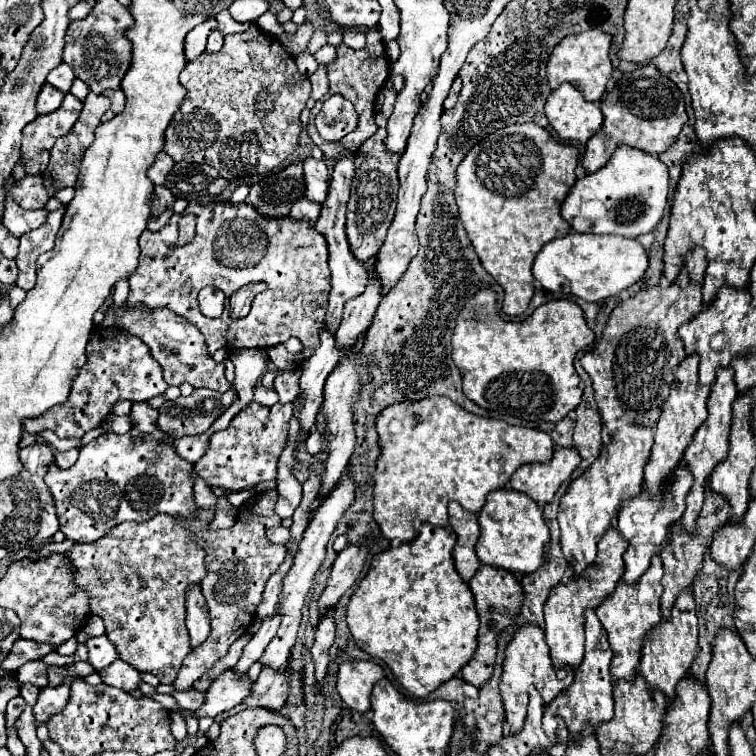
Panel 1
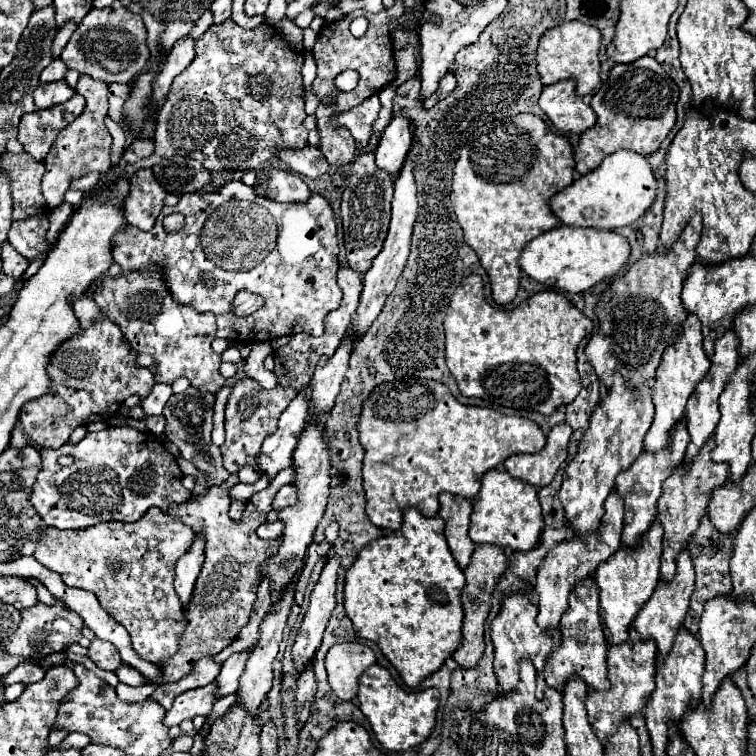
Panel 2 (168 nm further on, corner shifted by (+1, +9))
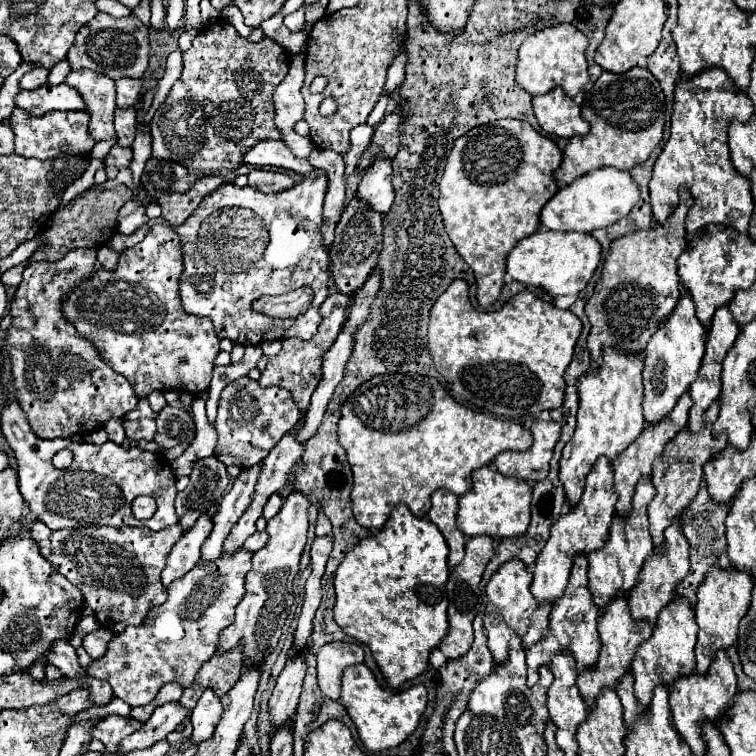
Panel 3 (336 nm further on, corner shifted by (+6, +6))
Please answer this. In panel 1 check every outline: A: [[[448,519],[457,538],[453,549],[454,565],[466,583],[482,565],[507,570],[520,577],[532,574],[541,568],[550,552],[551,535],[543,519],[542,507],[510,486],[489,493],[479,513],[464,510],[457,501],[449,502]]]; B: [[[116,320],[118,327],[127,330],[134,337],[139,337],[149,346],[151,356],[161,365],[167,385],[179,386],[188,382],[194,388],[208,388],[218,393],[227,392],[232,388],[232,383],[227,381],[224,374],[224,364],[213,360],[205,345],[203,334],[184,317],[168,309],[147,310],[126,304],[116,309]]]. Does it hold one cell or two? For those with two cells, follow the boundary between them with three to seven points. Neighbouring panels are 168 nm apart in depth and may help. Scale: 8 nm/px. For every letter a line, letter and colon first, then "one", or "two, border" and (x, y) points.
A: two, border (478, 513), (477, 519), (480, 533), (475, 544), (475, 553), (482, 564)
B: one

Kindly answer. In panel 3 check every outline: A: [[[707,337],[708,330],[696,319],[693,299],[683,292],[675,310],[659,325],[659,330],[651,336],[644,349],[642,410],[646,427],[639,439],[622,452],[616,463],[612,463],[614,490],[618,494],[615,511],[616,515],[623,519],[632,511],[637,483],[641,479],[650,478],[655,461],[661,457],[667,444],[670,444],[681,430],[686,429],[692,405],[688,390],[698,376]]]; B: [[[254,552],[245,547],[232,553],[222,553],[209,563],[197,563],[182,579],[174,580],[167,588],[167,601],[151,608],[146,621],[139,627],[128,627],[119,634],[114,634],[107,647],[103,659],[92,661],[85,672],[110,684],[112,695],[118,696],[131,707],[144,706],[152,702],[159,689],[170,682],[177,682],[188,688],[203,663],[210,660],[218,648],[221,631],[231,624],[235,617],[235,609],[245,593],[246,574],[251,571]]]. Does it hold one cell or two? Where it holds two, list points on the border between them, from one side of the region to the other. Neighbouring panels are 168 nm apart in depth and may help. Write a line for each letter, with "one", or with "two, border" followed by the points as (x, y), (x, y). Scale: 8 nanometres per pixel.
A: two, border (687, 393), (657, 423), (646, 426)
B: one

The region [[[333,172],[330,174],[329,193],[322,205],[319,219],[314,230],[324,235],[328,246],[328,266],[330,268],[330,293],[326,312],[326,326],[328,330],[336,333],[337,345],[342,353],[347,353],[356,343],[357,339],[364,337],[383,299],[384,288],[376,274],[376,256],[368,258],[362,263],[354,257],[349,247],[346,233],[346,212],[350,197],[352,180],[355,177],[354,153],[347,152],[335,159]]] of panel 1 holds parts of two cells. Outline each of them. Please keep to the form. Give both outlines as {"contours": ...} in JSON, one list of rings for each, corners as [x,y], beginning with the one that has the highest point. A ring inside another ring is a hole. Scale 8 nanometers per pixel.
{"contours":[[[[347,152],[335,159],[333,172],[330,174],[329,193],[325,202],[322,205],[319,219],[317,219],[314,230],[320,231],[324,235],[324,241],[328,246],[328,266],[330,268],[330,293],[328,307],[326,312],[326,326],[328,330],[336,333],[337,327],[340,325],[343,309],[348,300],[359,296],[365,290],[365,285],[368,282],[368,274],[364,263],[358,261],[354,257],[353,252],[349,247],[349,242],[346,233],[346,212],[347,204],[350,197],[350,188],[352,180],[355,177],[354,153]]],[[[376,256],[368,258],[364,263],[368,274],[365,290],[359,296],[348,300],[343,309],[340,325],[337,327],[337,345],[342,353],[347,353],[356,343],[357,339],[364,337],[383,299],[384,288],[376,274]]]]}

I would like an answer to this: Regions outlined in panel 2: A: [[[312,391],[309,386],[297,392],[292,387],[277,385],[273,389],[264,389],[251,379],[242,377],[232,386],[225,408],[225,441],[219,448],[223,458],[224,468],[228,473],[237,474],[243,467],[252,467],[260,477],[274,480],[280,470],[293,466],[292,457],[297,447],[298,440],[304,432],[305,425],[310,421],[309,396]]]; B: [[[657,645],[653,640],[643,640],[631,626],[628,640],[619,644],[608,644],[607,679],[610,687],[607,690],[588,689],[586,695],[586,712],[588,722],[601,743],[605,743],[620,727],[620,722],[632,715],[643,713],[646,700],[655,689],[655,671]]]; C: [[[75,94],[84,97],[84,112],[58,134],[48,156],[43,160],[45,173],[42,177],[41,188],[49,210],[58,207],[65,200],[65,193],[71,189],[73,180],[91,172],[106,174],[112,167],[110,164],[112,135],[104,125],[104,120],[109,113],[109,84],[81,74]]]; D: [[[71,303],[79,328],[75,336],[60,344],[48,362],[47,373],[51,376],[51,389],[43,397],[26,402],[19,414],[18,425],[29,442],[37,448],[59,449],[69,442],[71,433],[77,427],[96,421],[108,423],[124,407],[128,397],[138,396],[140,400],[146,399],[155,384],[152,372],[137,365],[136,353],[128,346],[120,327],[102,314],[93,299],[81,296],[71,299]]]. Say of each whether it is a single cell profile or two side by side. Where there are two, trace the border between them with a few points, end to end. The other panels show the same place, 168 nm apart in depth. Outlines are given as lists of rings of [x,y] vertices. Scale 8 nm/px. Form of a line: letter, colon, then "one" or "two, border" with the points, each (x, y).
A: two, border (297, 392), (280, 414), (276, 428), (261, 443), (256, 459), (256, 469)
B: one
C: one
D: one

